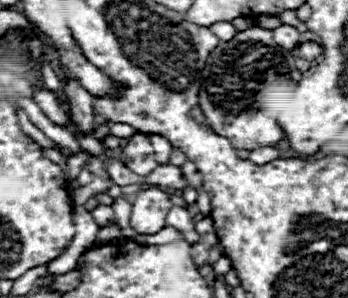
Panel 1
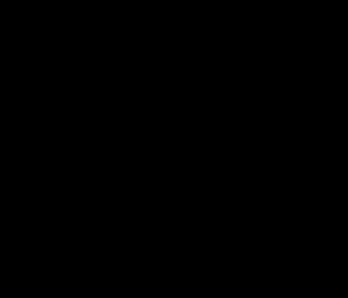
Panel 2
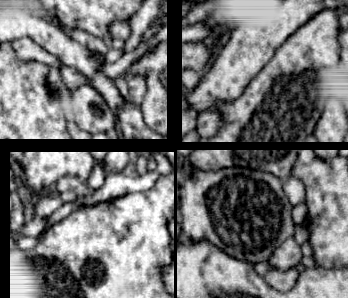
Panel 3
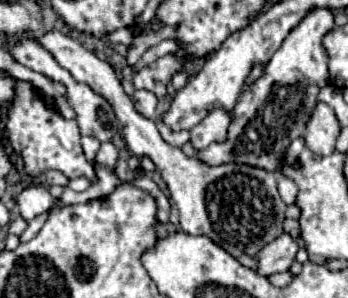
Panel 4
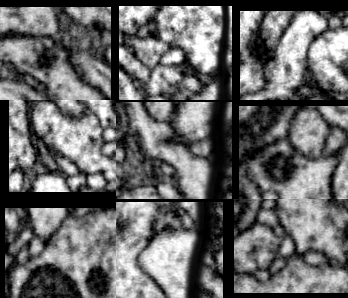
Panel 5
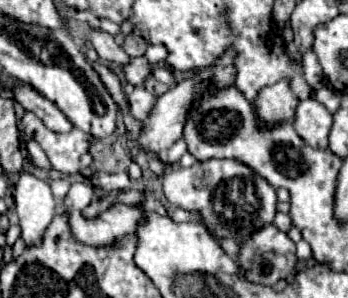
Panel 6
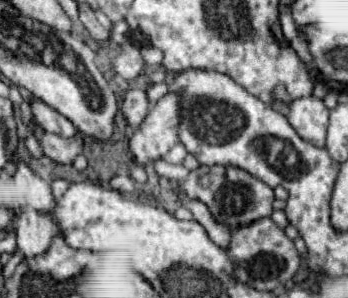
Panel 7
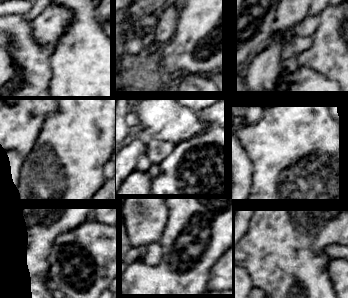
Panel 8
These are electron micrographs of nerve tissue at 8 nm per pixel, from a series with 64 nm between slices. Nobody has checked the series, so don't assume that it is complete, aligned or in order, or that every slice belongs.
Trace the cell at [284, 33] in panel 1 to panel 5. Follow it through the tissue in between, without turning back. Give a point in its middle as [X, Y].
[255, 249]

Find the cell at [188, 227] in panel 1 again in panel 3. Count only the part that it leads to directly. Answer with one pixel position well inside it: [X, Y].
[117, 157]

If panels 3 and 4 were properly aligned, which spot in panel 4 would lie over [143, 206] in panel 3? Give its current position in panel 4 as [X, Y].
[134, 204]

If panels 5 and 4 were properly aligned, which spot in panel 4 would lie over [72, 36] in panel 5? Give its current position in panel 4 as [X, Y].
[64, 29]

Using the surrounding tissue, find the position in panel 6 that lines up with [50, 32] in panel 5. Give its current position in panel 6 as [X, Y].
[42, 25]

